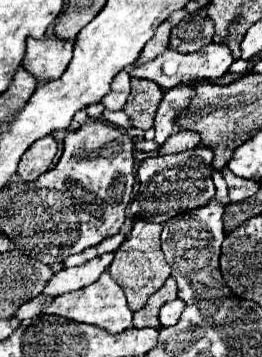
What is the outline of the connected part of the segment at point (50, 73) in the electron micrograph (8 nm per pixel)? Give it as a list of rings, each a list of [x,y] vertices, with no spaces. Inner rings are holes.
[[[27,37],[27,51],[23,67],[37,77],[37,81],[49,81],[63,75],[73,57],[73,41],[59,37],[33,39]]]

